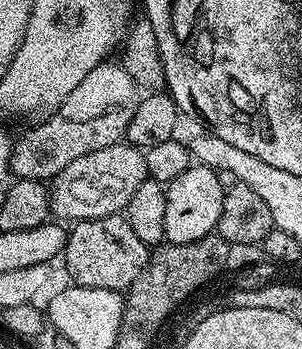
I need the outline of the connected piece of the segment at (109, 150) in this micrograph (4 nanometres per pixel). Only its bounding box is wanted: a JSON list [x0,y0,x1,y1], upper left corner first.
[51,143,147,223]

